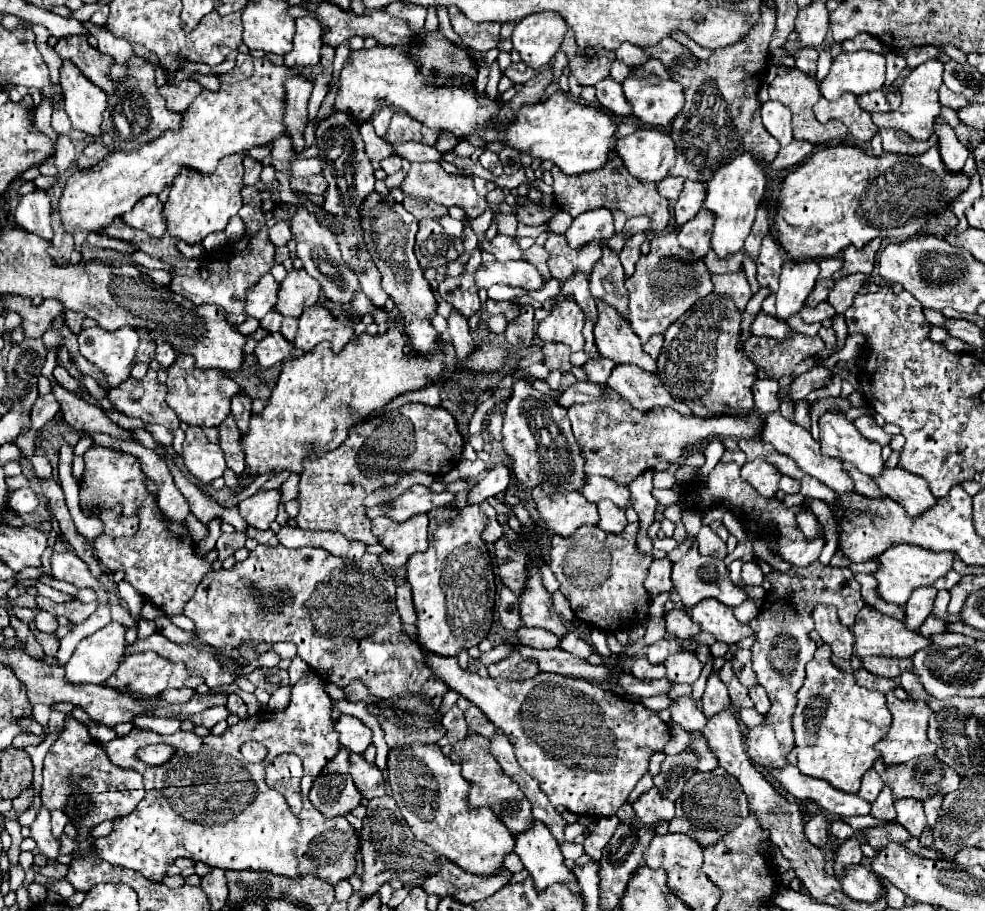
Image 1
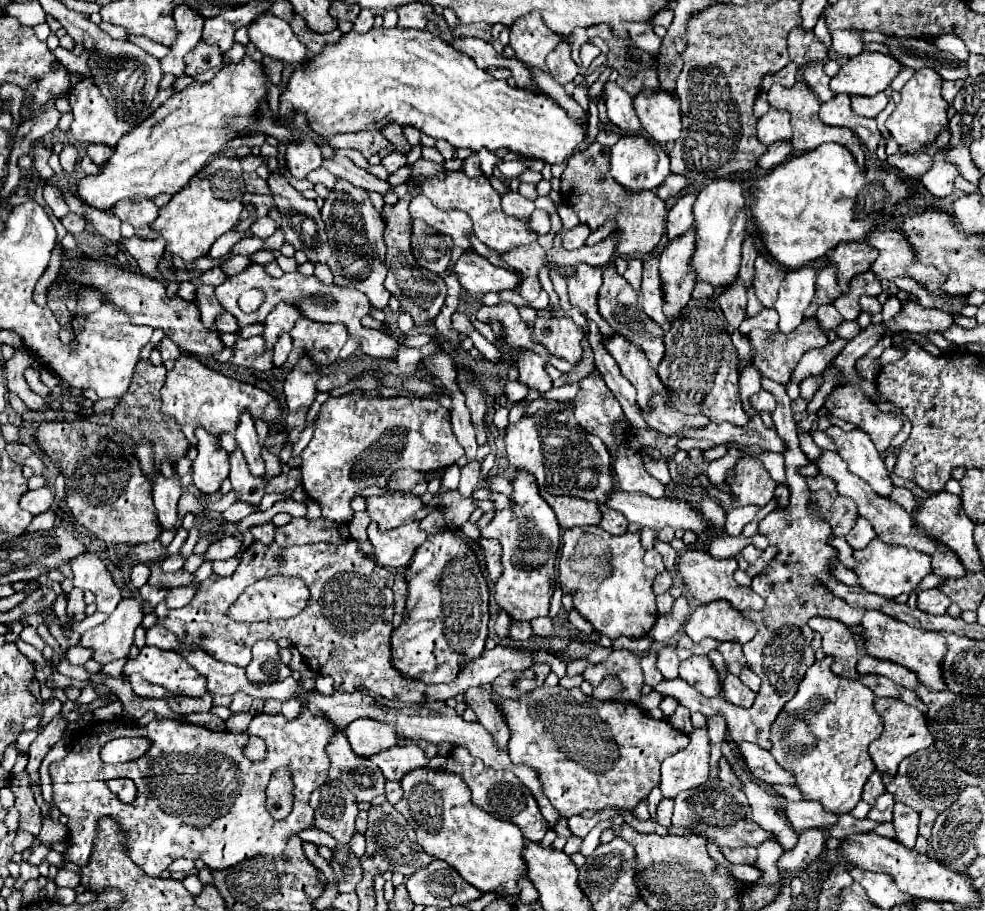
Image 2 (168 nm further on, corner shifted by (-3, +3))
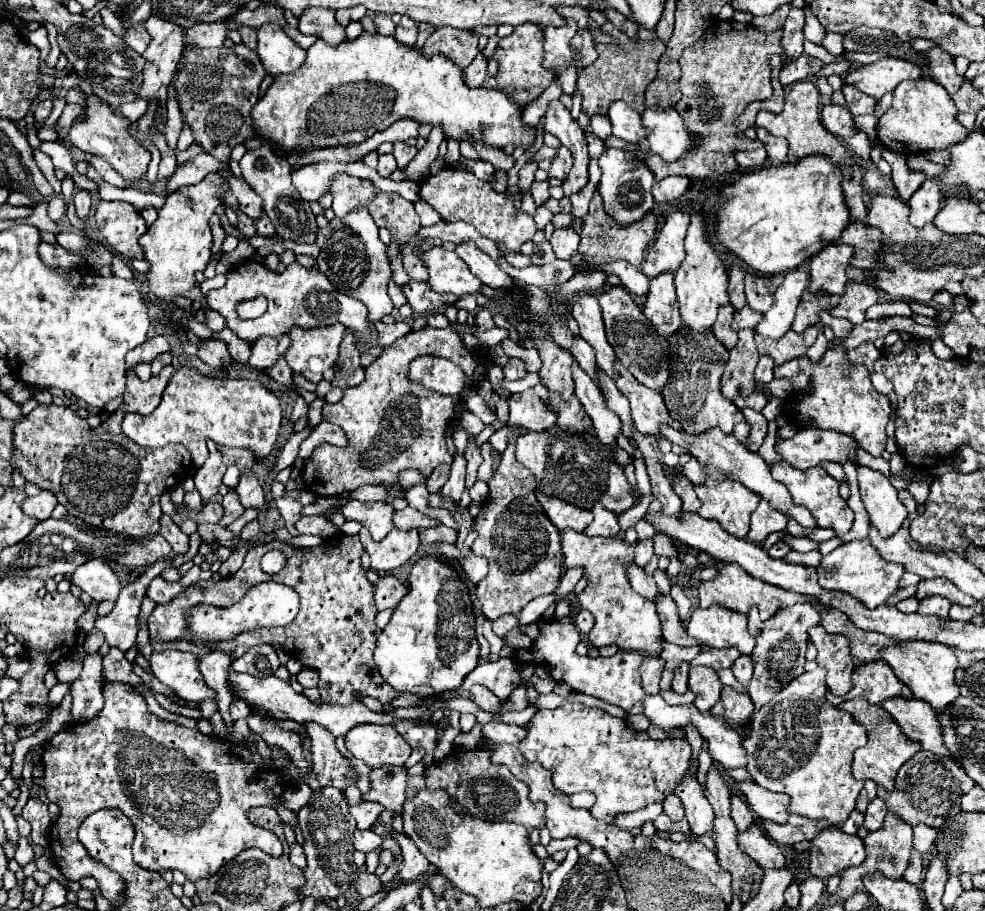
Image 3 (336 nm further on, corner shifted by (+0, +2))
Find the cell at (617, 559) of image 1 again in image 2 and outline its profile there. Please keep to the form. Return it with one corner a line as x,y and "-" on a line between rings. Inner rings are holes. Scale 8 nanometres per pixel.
577,526
565,530
561,536
559,586
563,592
575,592
575,610
585,616
599,634
611,640
619,636
643,638
657,620
653,594
657,572
643,564
643,554
639,534
631,532
613,536
599,526

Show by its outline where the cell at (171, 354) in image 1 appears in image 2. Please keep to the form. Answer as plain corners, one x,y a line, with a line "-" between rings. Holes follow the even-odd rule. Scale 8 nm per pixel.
163,338
163,340
161,340
161,344
159,344
159,352
161,352
163,360
177,360
177,358
181,356
177,344
173,344
173,340
169,340
169,338

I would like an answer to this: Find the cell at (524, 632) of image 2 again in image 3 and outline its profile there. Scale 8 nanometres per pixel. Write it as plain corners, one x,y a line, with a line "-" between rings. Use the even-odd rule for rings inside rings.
506,615
506,617
498,617
496,621
492,621
492,627
494,627
494,633
498,635
498,637
506,637
508,635
508,631
512,631
512,629
516,629
520,623
518,623
518,619
514,617
514,615

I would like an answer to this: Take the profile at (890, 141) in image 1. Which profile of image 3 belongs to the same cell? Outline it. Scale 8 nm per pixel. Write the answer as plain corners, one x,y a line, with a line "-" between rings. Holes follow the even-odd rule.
886,149
882,153
882,157
892,167
892,181
894,181
894,187
898,189
900,199
908,201
912,197
912,193
922,185
922,181
926,179
926,175
922,171
910,169
908,163
906,163
906,157
902,153
894,153
894,151

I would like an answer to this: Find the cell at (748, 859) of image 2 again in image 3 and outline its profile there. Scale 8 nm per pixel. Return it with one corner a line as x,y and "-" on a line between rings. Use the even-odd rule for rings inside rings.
660,813
660,815
654,819
654,825
656,825
656,829
666,831
666,833
672,833
672,831
682,831
682,833
691,832
686,818
683,818
682,821
674,822
670,821
670,817
668,817
666,813

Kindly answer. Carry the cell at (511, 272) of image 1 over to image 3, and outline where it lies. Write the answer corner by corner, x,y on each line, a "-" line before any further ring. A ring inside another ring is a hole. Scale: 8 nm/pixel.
434,247
422,255
428,267
428,285
438,293
452,293
458,299
464,295
476,295
482,291
482,281
470,273
468,265
454,253
442,247

